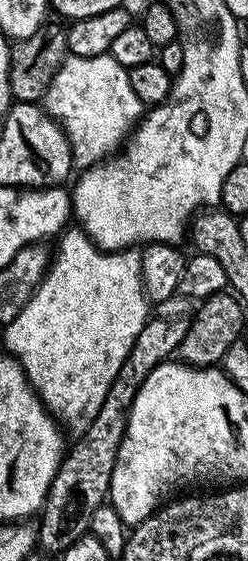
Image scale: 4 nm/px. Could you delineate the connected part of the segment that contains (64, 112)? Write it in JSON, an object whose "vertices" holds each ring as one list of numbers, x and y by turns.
{"vertices":[[100,54,93,58,66,56,45,91,43,109,64,129,72,145,73,166,79,171,89,170,108,155,114,154,120,148,128,129,136,126,145,112,144,103,139,101,131,88,128,68,121,66,110,54]]}

